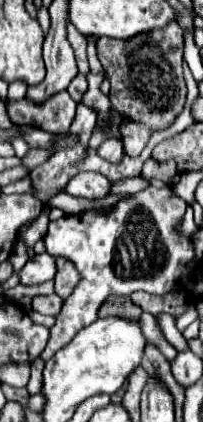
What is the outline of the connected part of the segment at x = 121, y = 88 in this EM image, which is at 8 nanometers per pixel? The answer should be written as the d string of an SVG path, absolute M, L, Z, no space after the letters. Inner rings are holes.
M168 23L162 31L136 35L128 41L100 37L96 49L98 59L106 69L106 77L112 83L108 95L112 105L132 119L122 125L124 149L128 155L138 155L146 145L150 131L170 125L184 107L186 83L182 77L182 27L178 23Z

